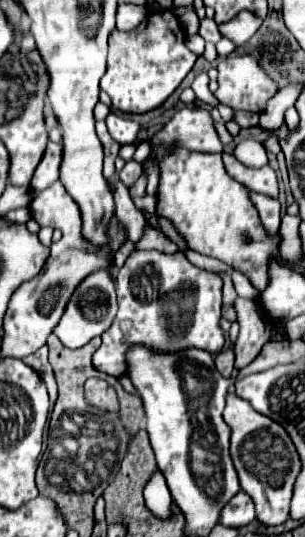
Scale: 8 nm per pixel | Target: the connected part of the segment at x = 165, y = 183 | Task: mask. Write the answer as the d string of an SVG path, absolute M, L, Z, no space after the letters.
M176 149L160 161L160 169L158 213L172 219L190 249L232 265L262 291L268 285L268 257L278 251L278 239L266 235L250 191L226 173L222 155Z

